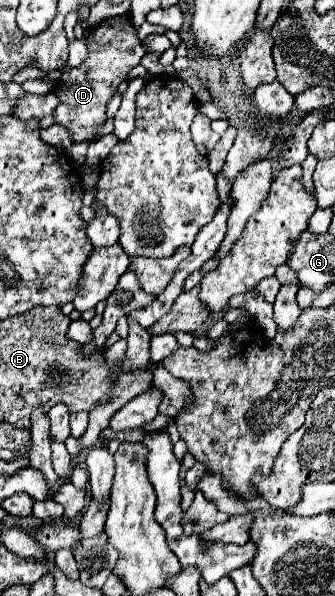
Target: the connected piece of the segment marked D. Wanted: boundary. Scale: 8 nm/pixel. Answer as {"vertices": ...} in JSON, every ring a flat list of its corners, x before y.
{"vertices":[[116,16,104,20,100,26,88,32,86,36,88,44,88,58,82,66,70,68,64,66,64,74,56,86,56,94,60,96,60,106,56,108,56,124,64,126,70,130,74,142,84,142,84,140,94,140,98,138,98,126,104,124,106,120,106,104,108,100,116,94,116,88,120,82,126,80,128,72,140,64,140,58,146,54,146,48,142,48,134,24,130,18]]}

